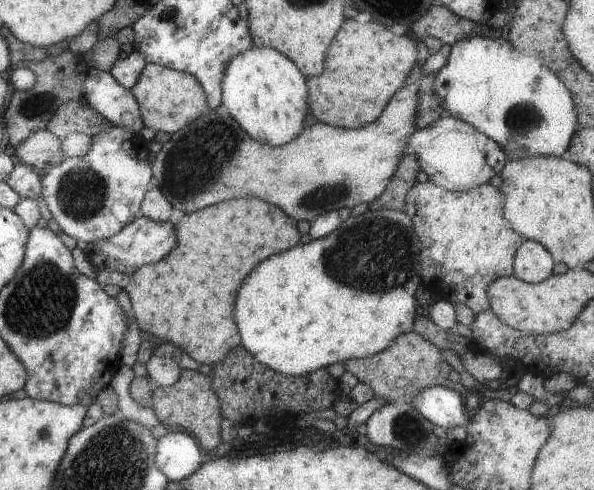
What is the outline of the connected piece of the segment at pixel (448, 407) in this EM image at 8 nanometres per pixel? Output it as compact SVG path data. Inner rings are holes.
M442 385L420 390L411 405L432 425L444 430L468 424L470 418L461 394Z

